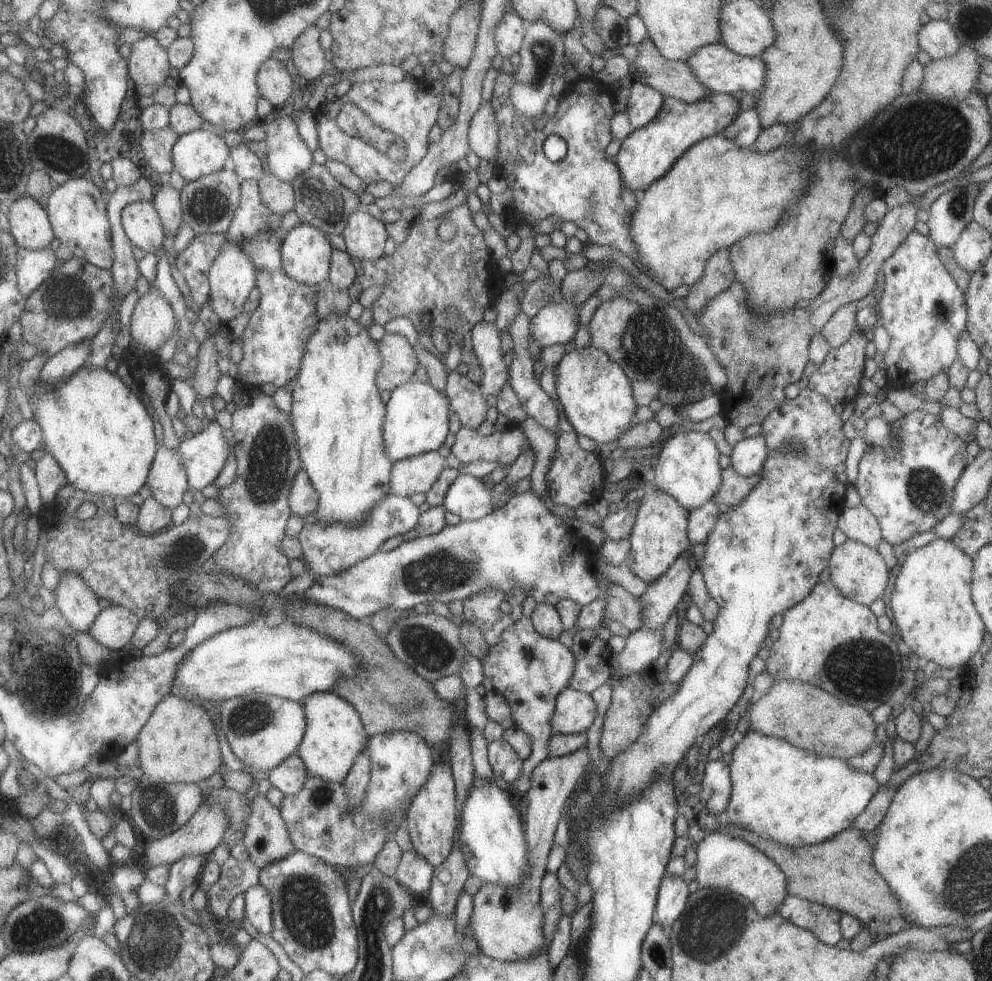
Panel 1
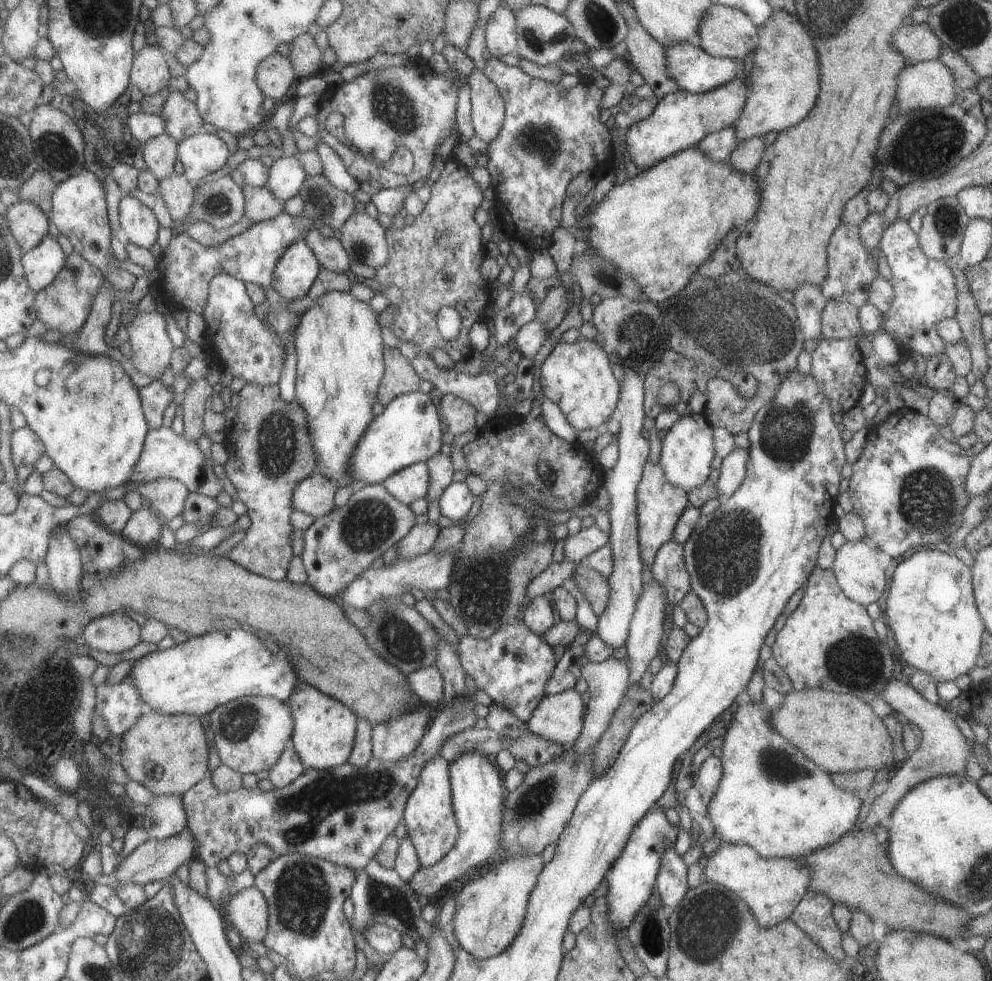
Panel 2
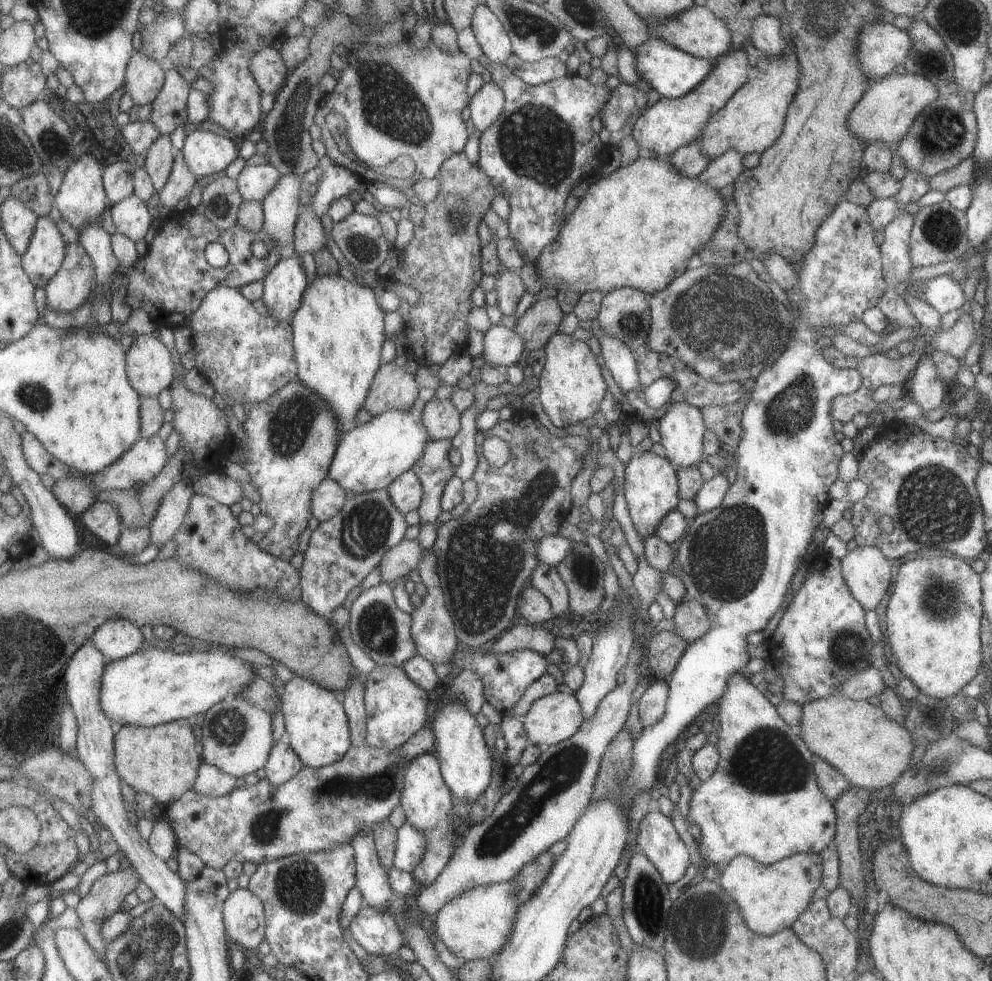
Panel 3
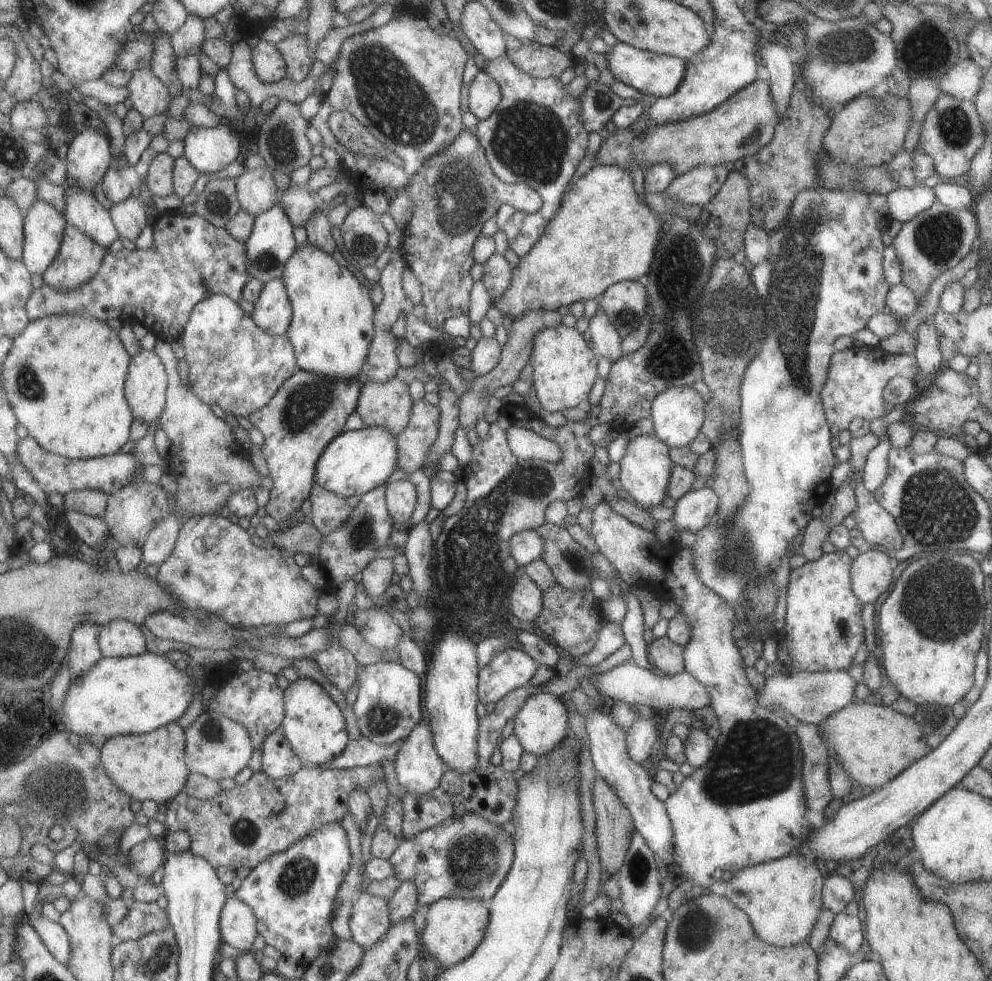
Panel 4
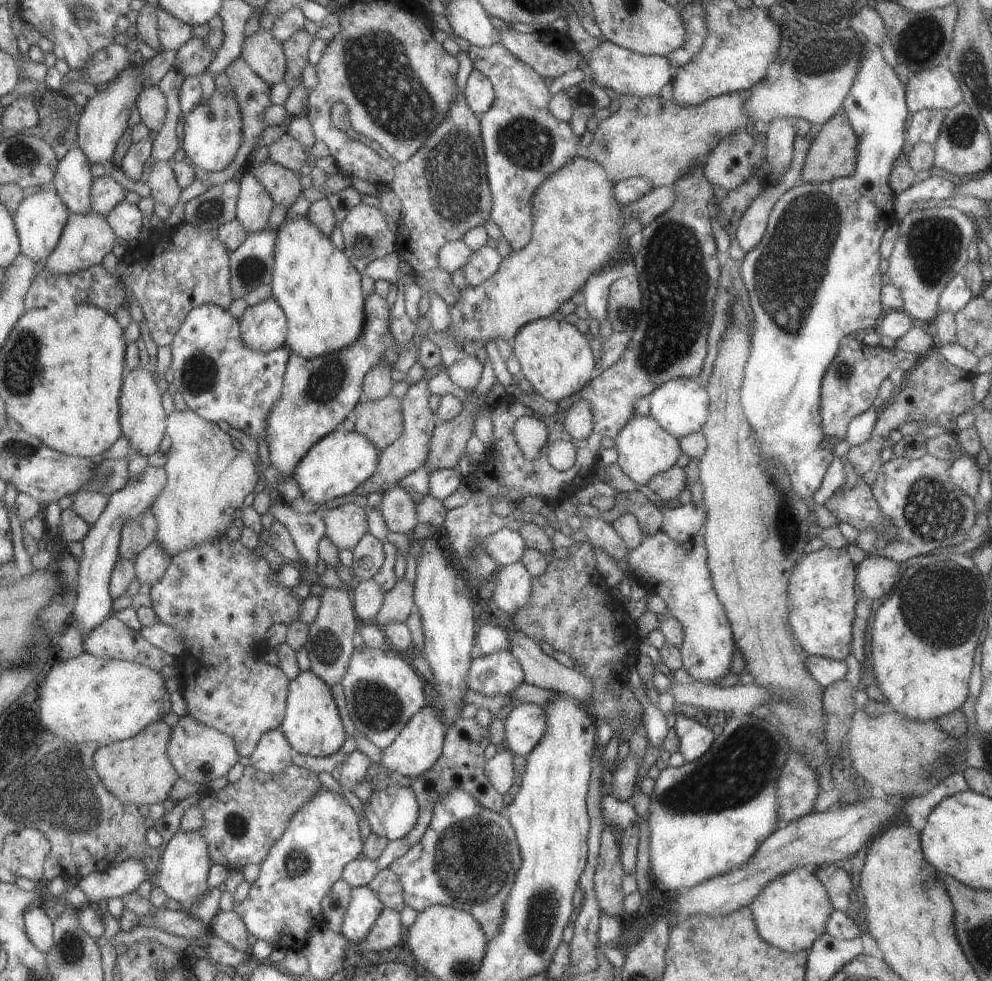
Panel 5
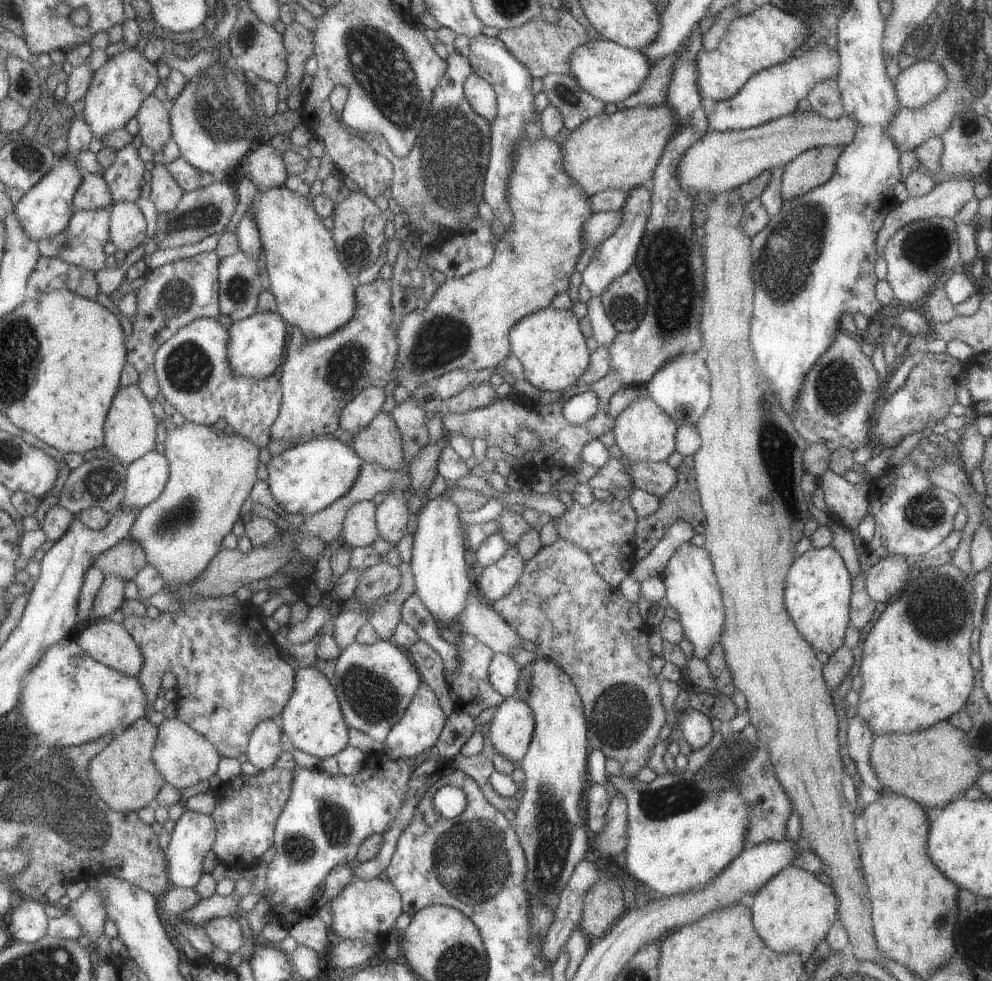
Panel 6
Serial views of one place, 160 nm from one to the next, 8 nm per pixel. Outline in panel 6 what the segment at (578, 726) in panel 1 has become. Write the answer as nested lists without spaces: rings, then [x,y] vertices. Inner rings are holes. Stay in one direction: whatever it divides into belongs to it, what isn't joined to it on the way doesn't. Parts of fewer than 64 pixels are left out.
[[[517,696],[503,699],[495,707],[494,715],[488,723],[487,741],[493,745],[493,750],[510,762],[520,762],[527,752],[534,725],[533,713],[527,704]]]

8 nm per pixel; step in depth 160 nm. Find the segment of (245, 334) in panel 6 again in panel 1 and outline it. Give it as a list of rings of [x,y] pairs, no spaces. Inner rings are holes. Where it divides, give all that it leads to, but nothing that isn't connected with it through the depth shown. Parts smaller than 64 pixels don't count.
[[[298,223],[282,238],[283,272],[304,285],[319,285],[328,280],[331,243],[320,230]]]

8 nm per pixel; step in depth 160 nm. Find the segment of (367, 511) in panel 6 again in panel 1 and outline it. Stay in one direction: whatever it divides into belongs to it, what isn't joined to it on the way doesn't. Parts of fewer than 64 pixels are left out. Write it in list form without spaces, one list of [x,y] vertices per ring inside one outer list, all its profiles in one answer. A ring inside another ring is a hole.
[[[301,468],[295,473],[293,484],[290,488],[289,507],[291,515],[303,517],[316,512],[318,494],[313,488],[307,473]]]

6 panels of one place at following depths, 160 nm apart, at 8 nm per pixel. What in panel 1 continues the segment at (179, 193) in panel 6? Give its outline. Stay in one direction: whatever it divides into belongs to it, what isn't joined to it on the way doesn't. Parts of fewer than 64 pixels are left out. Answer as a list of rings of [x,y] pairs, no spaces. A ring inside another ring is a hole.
[[[169,126],[166,129],[145,131],[140,140],[144,150],[145,163],[163,178],[176,170],[173,147],[177,144],[179,137],[180,134]]]

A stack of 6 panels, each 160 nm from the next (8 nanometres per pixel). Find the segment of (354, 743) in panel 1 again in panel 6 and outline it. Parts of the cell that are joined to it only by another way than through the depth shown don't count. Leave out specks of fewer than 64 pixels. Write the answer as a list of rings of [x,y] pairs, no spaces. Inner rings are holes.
[[[301,666],[296,670],[294,696],[286,702],[277,722],[282,734],[294,748],[318,759],[336,755],[348,744],[348,727],[333,685],[315,667]]]

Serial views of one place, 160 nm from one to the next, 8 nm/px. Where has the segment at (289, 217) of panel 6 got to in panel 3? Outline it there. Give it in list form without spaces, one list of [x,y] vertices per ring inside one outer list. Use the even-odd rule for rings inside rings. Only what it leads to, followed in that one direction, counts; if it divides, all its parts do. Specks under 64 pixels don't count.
[[[316,274],[303,289],[302,304],[289,322],[297,363],[295,379],[329,403],[340,424],[340,434],[353,424],[380,365],[378,358],[386,339],[383,333],[385,312],[376,297],[375,290],[349,282],[338,274]]]

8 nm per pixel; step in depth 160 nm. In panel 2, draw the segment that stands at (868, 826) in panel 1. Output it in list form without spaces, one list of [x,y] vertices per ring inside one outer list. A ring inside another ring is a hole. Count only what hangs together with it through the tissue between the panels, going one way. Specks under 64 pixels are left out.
[[[891,676],[877,697],[887,702],[893,711],[903,714],[909,722],[917,725],[922,734],[918,747],[892,770],[888,780],[877,790],[877,796],[870,804],[868,823],[886,824],[896,804],[915,785],[933,777],[964,775],[965,764],[972,756],[972,746],[955,725],[957,716],[936,704],[928,703],[907,683]]]

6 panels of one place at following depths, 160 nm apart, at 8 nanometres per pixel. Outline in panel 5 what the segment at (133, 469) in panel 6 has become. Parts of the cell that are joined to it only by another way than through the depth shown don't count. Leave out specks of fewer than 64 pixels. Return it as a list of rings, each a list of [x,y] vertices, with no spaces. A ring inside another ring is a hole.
[[[147,464],[146,469],[125,488],[110,496],[106,509],[99,520],[91,527],[82,542],[84,558],[80,566],[80,589],[78,605],[75,607],[75,622],[84,630],[86,636],[112,615],[113,600],[110,591],[111,575],[119,560],[119,542],[125,533],[124,527],[134,518],[147,513],[162,495],[167,486],[167,472],[163,467]]]

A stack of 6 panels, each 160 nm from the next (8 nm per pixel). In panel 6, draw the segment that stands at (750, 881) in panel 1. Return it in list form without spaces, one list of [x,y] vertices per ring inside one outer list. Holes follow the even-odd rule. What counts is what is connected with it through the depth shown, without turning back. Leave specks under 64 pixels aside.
[[[789,864],[767,879],[747,904],[752,914],[753,930],[772,951],[783,954],[797,953],[806,957],[815,950],[819,942],[824,940],[829,927],[835,922],[838,900],[830,886],[819,882],[814,874]]]

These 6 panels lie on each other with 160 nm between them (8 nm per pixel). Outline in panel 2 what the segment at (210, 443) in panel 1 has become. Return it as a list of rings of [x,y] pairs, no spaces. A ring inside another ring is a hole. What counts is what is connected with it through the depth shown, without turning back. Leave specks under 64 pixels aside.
[[[170,427],[151,429],[142,456],[139,457],[130,481],[133,483],[150,483],[159,479],[177,479],[183,481],[191,493],[199,493],[213,498],[223,494],[223,482],[217,478],[213,470],[212,461],[205,460],[197,442],[187,440],[183,435],[177,434]]]

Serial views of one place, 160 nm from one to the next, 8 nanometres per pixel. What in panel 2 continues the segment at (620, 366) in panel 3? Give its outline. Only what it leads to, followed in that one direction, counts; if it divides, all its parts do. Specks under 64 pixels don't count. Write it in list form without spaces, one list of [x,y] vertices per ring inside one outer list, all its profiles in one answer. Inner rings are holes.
[[[621,368],[624,370],[624,375],[619,384],[619,394],[615,408],[620,426],[618,432],[618,459],[613,468],[605,469],[601,484],[606,488],[610,498],[610,506],[607,509],[610,522],[608,543],[612,550],[613,564],[611,574],[606,578],[609,585],[609,596],[605,608],[597,617],[596,629],[593,632],[601,639],[601,642],[606,643],[612,649],[619,648],[627,642],[628,624],[636,611],[635,605],[642,591],[642,558],[638,545],[635,486],[638,485],[649,452],[647,441],[641,437],[640,432],[643,428],[641,421],[644,417],[643,378],[632,368]]]

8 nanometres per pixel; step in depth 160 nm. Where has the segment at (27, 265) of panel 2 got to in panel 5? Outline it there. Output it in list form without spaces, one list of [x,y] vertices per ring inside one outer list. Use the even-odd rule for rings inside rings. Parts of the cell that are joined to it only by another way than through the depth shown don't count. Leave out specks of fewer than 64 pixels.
[[[49,187],[25,197],[14,214],[22,242],[22,253],[37,262],[48,260],[57,248],[71,215],[70,208],[56,187]]]

